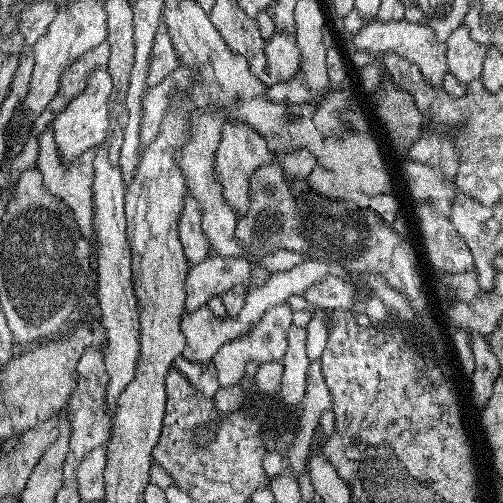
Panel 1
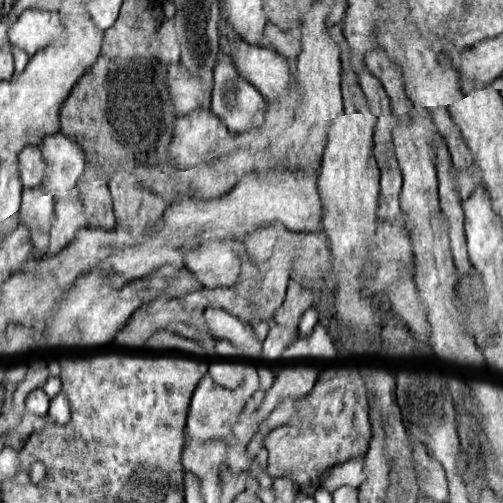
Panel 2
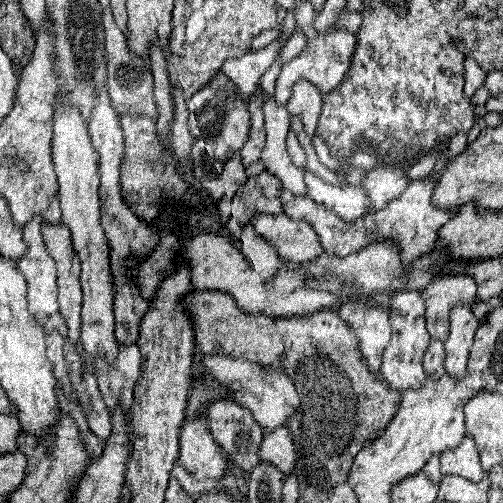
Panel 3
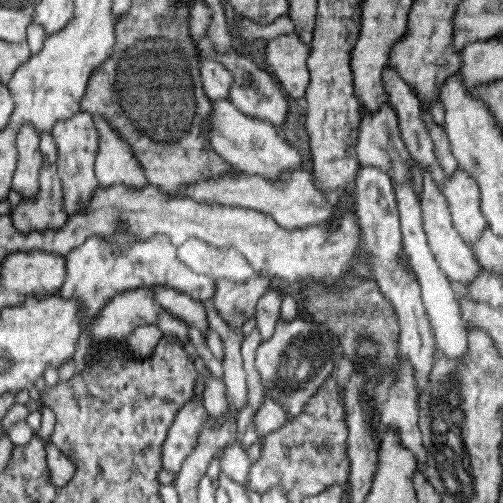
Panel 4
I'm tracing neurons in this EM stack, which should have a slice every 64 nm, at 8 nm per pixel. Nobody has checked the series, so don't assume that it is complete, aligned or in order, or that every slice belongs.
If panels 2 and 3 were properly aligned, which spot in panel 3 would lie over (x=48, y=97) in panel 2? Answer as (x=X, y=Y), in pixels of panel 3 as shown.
(x=409, y=425)

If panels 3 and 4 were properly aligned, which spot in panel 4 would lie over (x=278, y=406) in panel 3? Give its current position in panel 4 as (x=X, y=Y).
(x=215, y=118)

